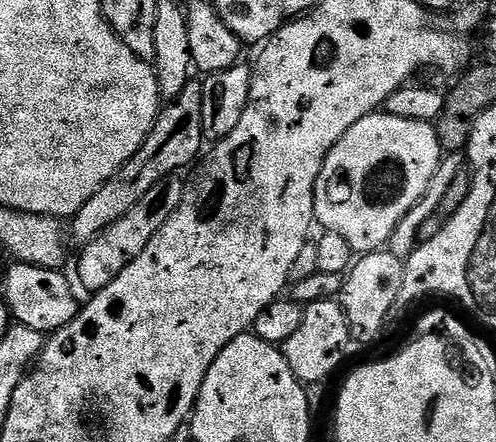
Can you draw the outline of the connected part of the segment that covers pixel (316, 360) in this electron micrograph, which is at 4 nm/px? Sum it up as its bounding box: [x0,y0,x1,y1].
[281,299,351,385]

